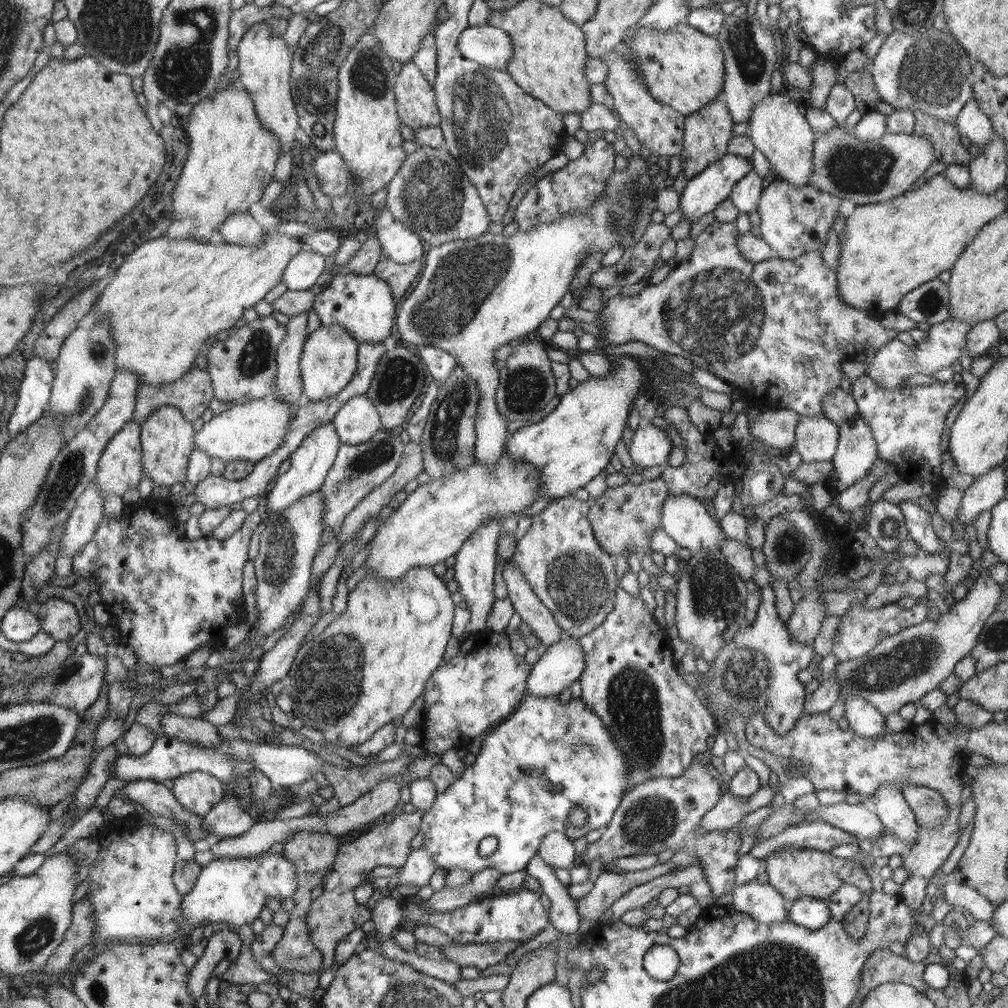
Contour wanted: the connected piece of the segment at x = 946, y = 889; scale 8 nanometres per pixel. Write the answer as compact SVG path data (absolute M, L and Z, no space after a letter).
M954 880L942 886L942 896L951 906L960 906L981 921L989 922L994 928L993 912L995 904L984 898L974 888L960 884Z

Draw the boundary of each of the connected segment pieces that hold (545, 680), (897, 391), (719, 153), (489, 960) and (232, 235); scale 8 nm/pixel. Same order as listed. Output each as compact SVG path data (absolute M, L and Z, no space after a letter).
M564 633L558 642L549 646L542 654L538 662L531 668L527 678L526 695L534 698L546 696L558 697L562 691L578 680L583 673L586 664L586 657L579 642L570 635Z
M862 375L852 382L851 396L856 401L860 416L873 432L877 444L879 458L886 463L892 463L902 479L914 481L928 481L931 484L931 492L940 498L941 491L948 485L942 480L940 464L942 464L942 449L940 440L944 432L944 421L949 410L959 402L966 388L964 383L958 381L936 381L932 384L914 385L911 387L898 387L885 391L873 378Z
M714 99L706 103L700 110L689 114L685 118L683 149L680 152L681 166L688 180L694 178L711 162L716 162L727 153L727 144L733 137L733 118L724 99Z
M485 942L484 944L452 944L452 945L442 945L441 951L445 954L445 958L452 962L455 962L458 966L476 966L476 968L483 971L488 968L488 966L494 966L498 964L500 960L506 959L508 954L513 952L518 946L524 944L523 942Z
M232 214L222 222L218 233L223 237L223 242L234 246L262 246L266 233L264 228L248 214Z

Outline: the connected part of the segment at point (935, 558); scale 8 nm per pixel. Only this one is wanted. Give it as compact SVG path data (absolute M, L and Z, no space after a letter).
M920 549L918 554L901 557L901 566L908 570L910 578L923 581L929 574L944 575L949 564L949 552L940 549L937 553L929 553Z

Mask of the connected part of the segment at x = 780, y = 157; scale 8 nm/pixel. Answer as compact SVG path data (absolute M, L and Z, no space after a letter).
M781 92L770 93L753 106L748 126L747 134L755 150L759 150L766 156L777 172L778 178L797 187L809 185L809 176L813 169L815 133L806 121L805 115L800 113L795 100Z

